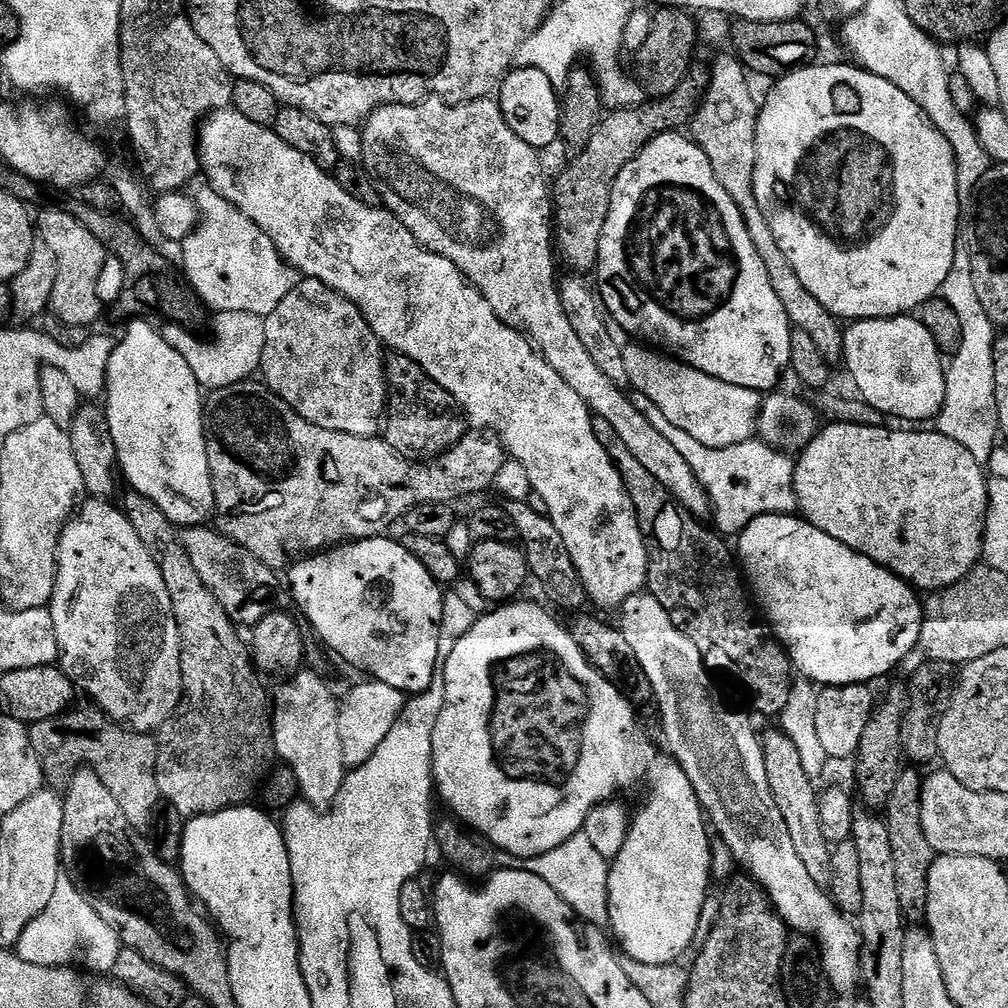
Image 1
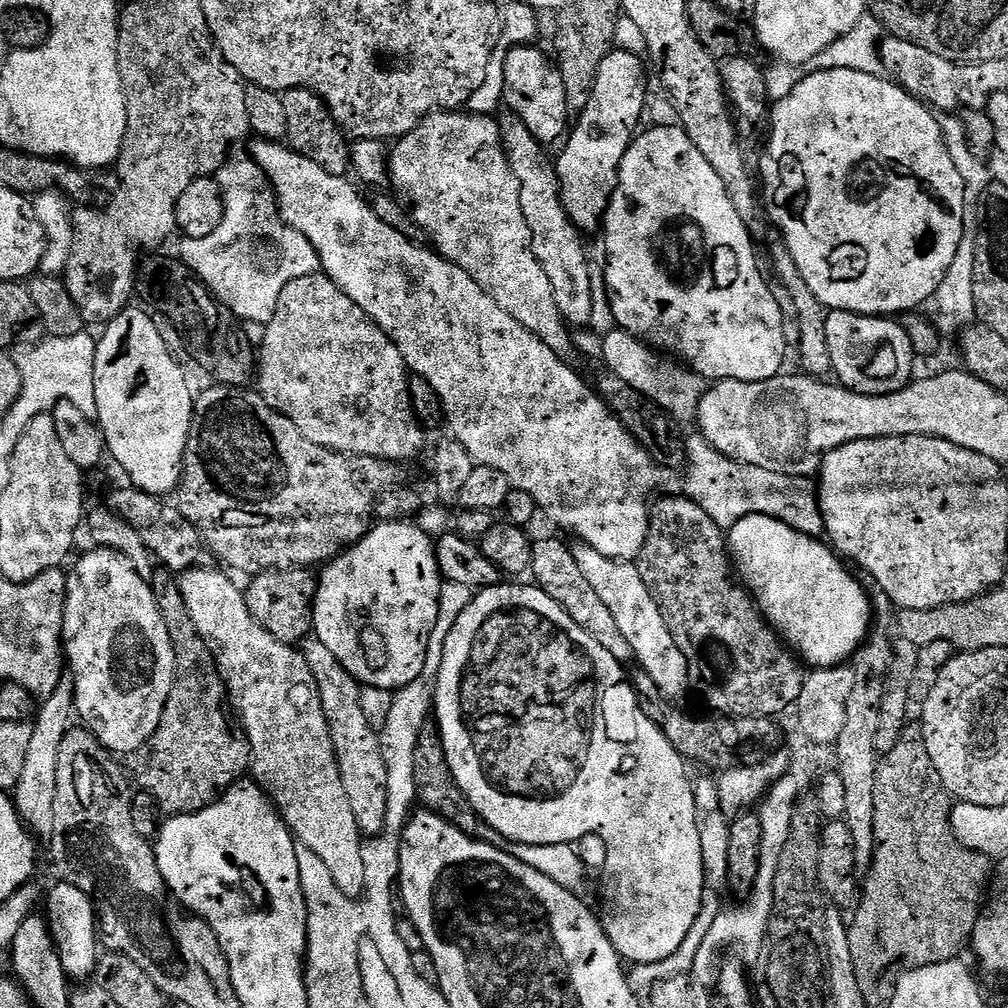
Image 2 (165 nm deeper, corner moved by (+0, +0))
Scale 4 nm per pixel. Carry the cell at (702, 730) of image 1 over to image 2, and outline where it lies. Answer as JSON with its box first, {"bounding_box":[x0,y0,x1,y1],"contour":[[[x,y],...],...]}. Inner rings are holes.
{"bounding_box":[572,542,690,693],"contour":[[[583,542],[577,545],[572,548],[572,553],[582,574],[586,574],[590,586],[594,586],[595,599],[601,600],[608,607],[617,630],[624,635],[625,642],[632,647],[633,654],[640,659],[639,667],[656,681],[656,687],[661,693],[684,692],[688,684],[690,688],[688,660],[676,645],[676,640],[672,636],[672,631],[668,629],[664,615],[660,613],[659,603],[652,595],[651,588],[648,588],[640,577],[639,567],[632,562],[612,560],[611,557]]]}

